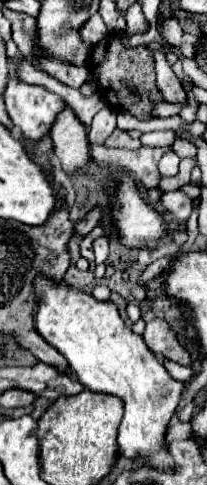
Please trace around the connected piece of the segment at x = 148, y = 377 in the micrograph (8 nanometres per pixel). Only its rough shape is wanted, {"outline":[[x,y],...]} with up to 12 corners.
{"outline":[[36,276],[36,332],[124,402],[120,452],[174,466],[184,384],[114,302]]}

